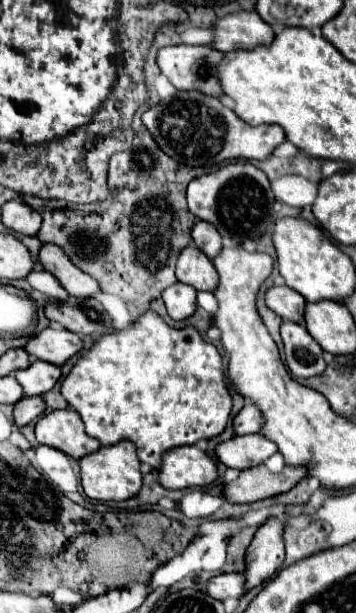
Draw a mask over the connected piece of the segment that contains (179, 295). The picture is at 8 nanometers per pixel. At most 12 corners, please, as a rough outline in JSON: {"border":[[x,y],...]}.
{"border":[[182,282],[168,286],[164,298],[174,320],[196,308],[196,290]]}

